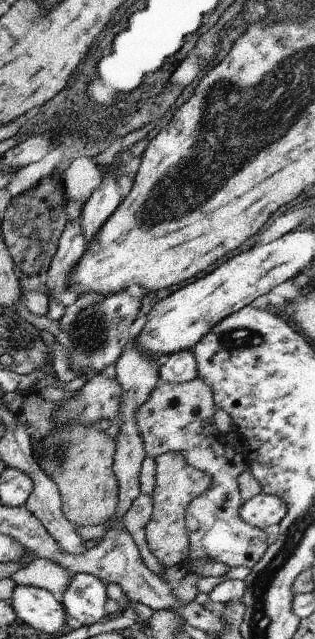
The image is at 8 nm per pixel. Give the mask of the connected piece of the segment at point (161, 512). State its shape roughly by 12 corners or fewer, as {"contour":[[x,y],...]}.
{"contour":[[154,457],[145,542],[162,568],[187,558],[185,508],[211,478]]}

